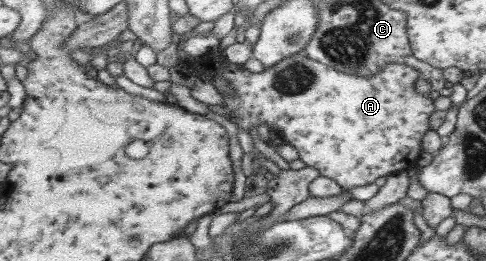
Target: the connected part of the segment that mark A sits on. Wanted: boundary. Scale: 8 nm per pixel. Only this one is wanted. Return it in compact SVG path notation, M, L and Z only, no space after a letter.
M306 50L259 73L231 62L222 52L211 53L201 60L193 59L195 62L186 71L188 75L193 76L193 70L196 76L203 75L211 81L223 78L237 91L237 96L224 98L224 106L234 114L231 121L238 122L238 126L247 131L266 123L270 128L284 133L286 142L299 149L309 169L319 170L321 175L336 180L345 190L370 185L376 178L410 170L422 153L421 139L430 129L429 116L435 108L427 94L419 94L415 90L420 72L405 63L390 62L377 74L367 78L349 74L348 71L333 70L324 62L311 58Z

